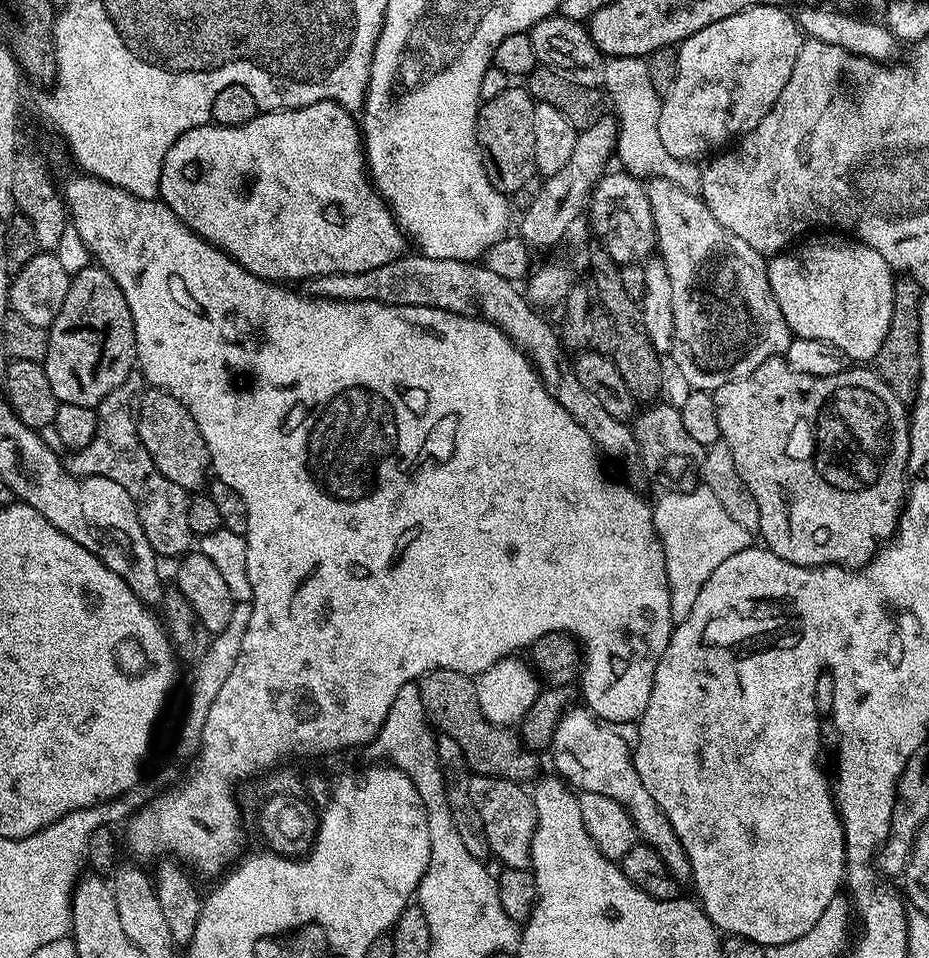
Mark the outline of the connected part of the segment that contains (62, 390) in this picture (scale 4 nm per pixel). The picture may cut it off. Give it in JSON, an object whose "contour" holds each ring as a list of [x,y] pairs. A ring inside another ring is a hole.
{"contour":[[[89,266],[72,276],[66,302],[48,329],[48,349],[42,363],[59,403],[91,408],[110,390],[122,386],[137,367],[134,318],[126,306],[126,294],[118,290],[118,282],[104,268]]]}

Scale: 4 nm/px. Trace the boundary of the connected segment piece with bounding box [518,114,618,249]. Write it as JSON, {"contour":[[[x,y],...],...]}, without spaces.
{"contour":[[[605,114],[598,122],[594,122],[594,126],[577,131],[574,150],[566,166],[562,166],[558,174],[543,177],[544,185],[537,190],[536,197],[529,202],[528,209],[520,220],[519,235],[529,246],[533,249],[548,248],[558,243],[567,234],[568,227],[583,212],[585,215],[597,182],[609,171],[608,159],[610,161],[613,159],[617,135],[617,121],[608,114]]]}

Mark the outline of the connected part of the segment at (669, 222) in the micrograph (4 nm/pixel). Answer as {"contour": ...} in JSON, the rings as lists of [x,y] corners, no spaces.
{"contour":[[[661,176],[651,177],[646,187],[656,227],[658,259],[666,266],[666,274],[670,274],[674,297],[674,334],[670,356],[676,359],[676,368],[684,375],[685,382],[689,384],[687,387],[713,393],[726,386],[726,382],[746,378],[771,356],[787,353],[794,337],[772,293],[765,257],[754,250],[750,242],[742,242],[738,234],[726,230],[726,226],[710,214],[699,195],[688,193]]]}

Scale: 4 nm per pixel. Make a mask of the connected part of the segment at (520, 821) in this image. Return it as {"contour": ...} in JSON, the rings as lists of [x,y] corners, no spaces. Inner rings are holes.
{"contour":[[[470,775],[470,798],[474,798],[474,806],[478,806],[478,814],[482,814],[482,826],[486,826],[486,838],[488,839],[488,851],[494,857],[497,856],[499,862],[505,868],[528,868],[532,862],[532,839],[536,829],[536,803],[532,801],[531,795],[526,791],[523,792],[521,785],[514,780],[504,780],[501,776],[478,776]]]}

